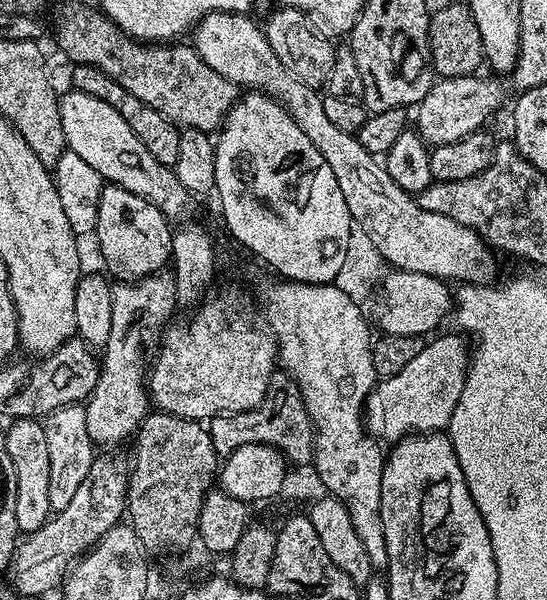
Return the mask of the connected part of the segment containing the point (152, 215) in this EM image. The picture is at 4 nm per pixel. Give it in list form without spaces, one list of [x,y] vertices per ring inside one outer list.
[[[114,184],[102,187],[95,241],[109,267],[108,275],[114,281],[124,282],[162,271],[170,263],[172,254],[173,232],[169,224],[170,221],[150,200]]]

